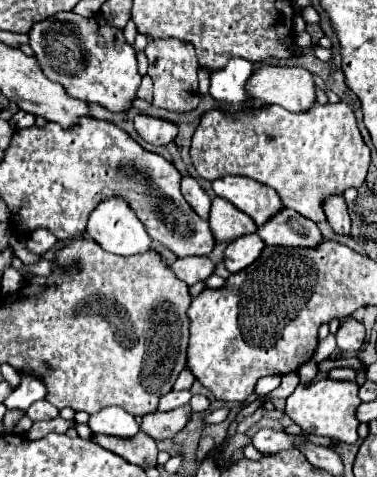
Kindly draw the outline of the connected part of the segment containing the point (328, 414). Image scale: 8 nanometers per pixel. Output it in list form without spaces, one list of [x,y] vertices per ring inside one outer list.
[[[323,377],[321,381],[315,381],[309,387],[295,389],[293,395],[287,397],[285,413],[305,433],[333,437],[343,443],[355,443],[359,439],[359,433],[357,433],[357,427],[359,427],[357,407],[359,405],[361,405],[361,399],[359,399],[357,381],[333,381],[333,379]]]

